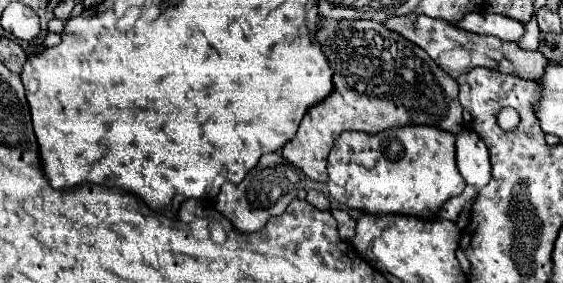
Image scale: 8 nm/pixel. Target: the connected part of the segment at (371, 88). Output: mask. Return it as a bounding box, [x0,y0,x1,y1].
[282,18,462,182]

